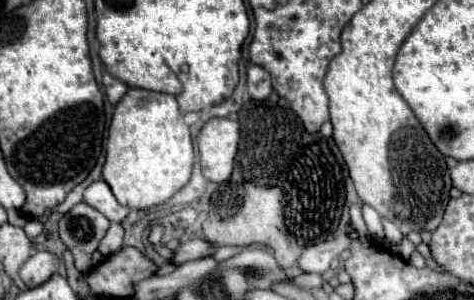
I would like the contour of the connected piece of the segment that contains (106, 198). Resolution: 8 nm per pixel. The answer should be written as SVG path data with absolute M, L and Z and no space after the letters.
M103 180L93 182L93 184L85 190L83 200L85 200L89 206L93 206L95 210L99 210L103 216L107 216L111 222L123 222L125 216L129 214L129 210L115 200L111 188L109 188Z

